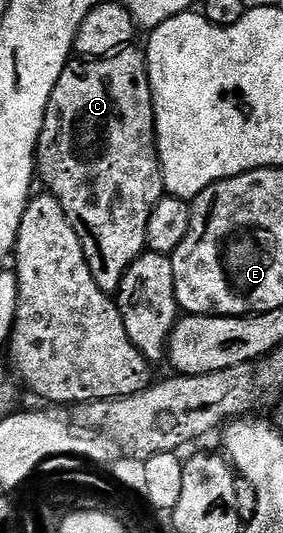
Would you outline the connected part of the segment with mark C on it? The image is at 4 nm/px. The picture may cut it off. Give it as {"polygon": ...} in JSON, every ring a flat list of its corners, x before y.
{"polygon":[[127,47,119,49,110,57,97,59,74,59,64,67,60,79,56,79,56,87,52,91,52,99,48,99,48,107,44,115,44,127,40,131,38,140,38,152,36,154,36,173,43,181,45,188,57,199,60,207,64,209,64,215,68,217,68,223,72,223,72,231,80,239,80,247,84,247,84,255,88,263,88,271,92,271,92,279,96,279,96,287,100,291,114,295,117,294,124,279,125,272,137,257,146,249,146,232,148,231,148,219,156,207,156,203,164,195,162,187,162,164,158,158,158,140,154,134,154,100,150,90,150,80,146,70,146,54,141,48]]}

